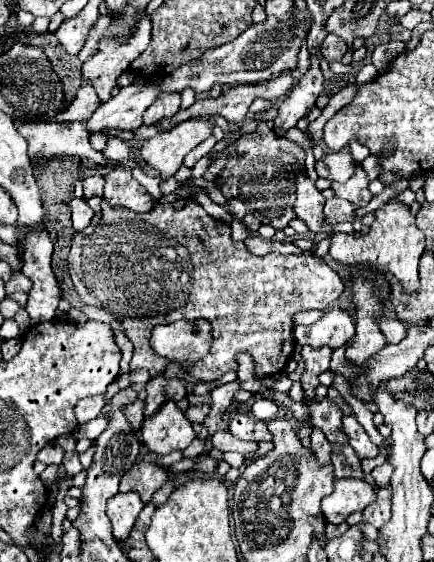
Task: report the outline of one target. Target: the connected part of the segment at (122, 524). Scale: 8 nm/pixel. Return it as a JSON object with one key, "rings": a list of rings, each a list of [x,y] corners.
{"rings":[[[134,491],[128,493],[116,493],[112,499],[108,499],[106,515],[112,523],[112,535],[118,541],[124,541],[128,537],[128,531],[132,529],[138,511],[144,507],[140,497]]]}

